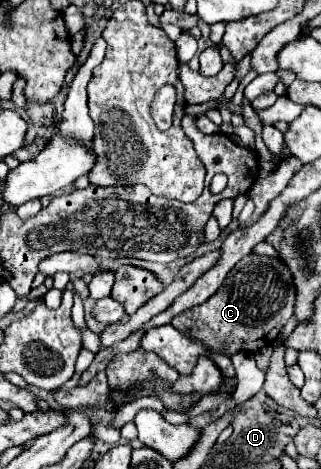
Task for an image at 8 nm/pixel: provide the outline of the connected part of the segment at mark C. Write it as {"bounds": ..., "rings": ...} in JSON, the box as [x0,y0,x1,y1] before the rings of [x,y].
{"bounds":[172,256,296,356],"rings":[[[244,256],[226,276],[222,286],[204,304],[182,312],[172,326],[192,338],[200,338],[210,350],[232,356],[236,352],[258,352],[272,344],[292,316],[296,292],[292,290],[292,274],[280,260],[270,256]]]}

